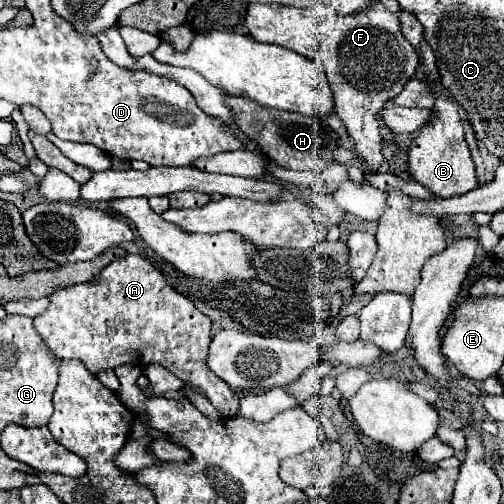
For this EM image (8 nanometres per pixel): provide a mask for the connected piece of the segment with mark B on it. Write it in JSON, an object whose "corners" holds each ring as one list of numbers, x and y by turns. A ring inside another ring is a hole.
{"corners":[[430,87,430,91,436,99,432,109,432,119,426,123,426,127,418,131,408,151,412,177,432,193,468,193,478,185,478,181,476,181,474,163,468,151,468,143,464,141,458,105,452,97,446,97,440,89]]}

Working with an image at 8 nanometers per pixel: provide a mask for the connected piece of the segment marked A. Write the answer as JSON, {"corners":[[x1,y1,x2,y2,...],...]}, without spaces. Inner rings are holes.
{"corners":[[126,255,122,259,116,259,110,265,106,265,94,281,56,289,48,299,50,305,54,307,38,315,34,319,34,327,58,357,80,359,86,365,86,369,94,375,102,369,116,369,118,365,124,363,128,365,160,363,186,385,200,389,210,399,210,403,222,413,222,417,232,417,238,413,240,405,238,393,232,391,220,377,216,377,210,371,210,367,206,367,212,321,206,315,202,315,186,295,170,287,164,281,164,275,158,269,154,269,154,265,144,255]]}

